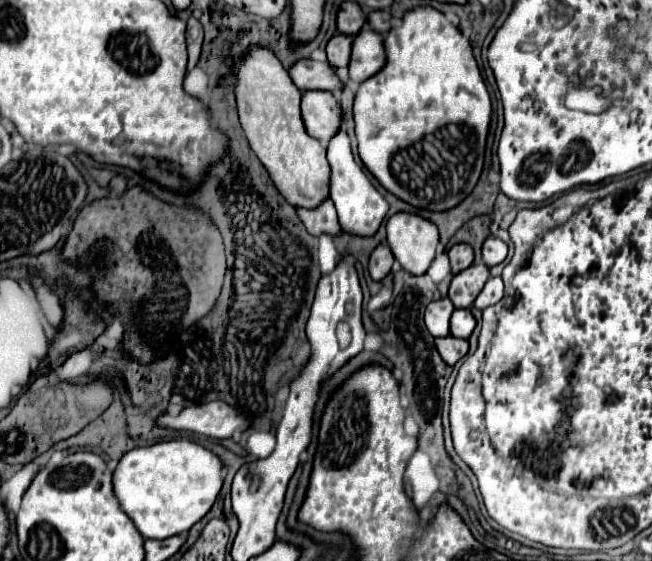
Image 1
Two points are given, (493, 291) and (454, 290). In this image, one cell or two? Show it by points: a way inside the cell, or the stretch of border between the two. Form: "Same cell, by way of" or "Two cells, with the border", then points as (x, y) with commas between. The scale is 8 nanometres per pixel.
Two cells, with the border (473, 306), (473, 303), (475, 302), (477, 295), (481, 293), (483, 287), (485, 286), (485, 283), (490, 279), (490, 277)

